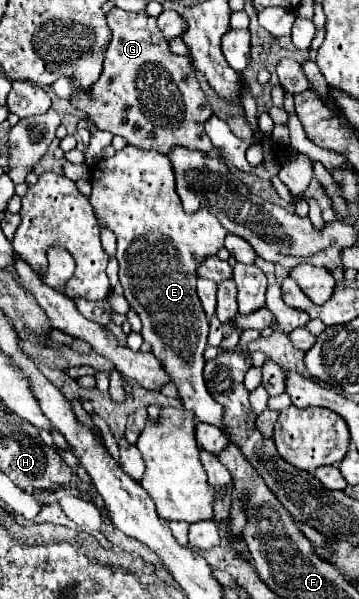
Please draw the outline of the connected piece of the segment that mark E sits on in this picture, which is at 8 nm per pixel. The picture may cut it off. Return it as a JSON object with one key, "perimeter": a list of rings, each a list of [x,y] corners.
{"perimeter":[[[127,146],[115,156],[103,158],[93,166],[91,184],[93,184],[93,194],[89,200],[93,210],[99,210],[99,224],[107,224],[107,228],[117,238],[119,282],[125,288],[125,298],[129,300],[131,308],[139,314],[143,322],[143,330],[141,330],[143,340],[151,344],[151,352],[161,360],[163,368],[169,372],[173,384],[179,390],[181,404],[193,410],[197,420],[221,428],[223,408],[211,398],[203,380],[203,366],[205,366],[203,350],[207,348],[209,322],[201,308],[195,284],[199,278],[197,268],[201,260],[215,256],[223,248],[225,236],[229,232],[225,232],[221,222],[213,214],[209,214],[207,208],[201,208],[195,214],[183,212],[181,200],[175,190],[173,164],[161,152]]]}

